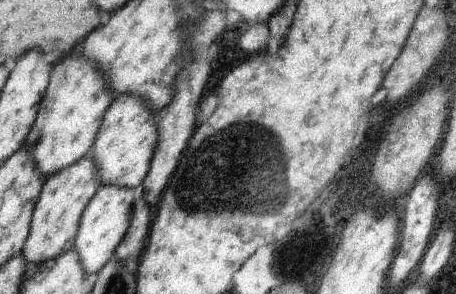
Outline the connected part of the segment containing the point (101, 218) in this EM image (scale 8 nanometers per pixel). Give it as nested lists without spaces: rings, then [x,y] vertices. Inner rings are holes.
[[[102,185],[94,199],[88,203],[87,210],[83,212],[79,234],[75,240],[75,249],[81,256],[87,274],[99,273],[112,259],[124,237],[131,228],[134,215],[135,202],[138,200],[139,191],[131,188]]]

